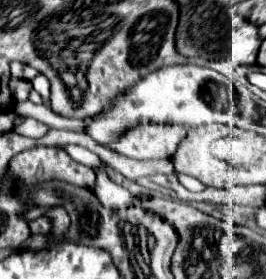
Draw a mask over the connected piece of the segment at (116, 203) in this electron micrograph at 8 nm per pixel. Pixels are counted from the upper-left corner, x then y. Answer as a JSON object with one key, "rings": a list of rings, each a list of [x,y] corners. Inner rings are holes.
{"rings":[[[94,168],[96,172],[96,196],[100,198],[100,202],[108,208],[124,208],[124,206],[132,206],[132,196],[126,188],[118,186],[116,182],[112,182],[106,174],[106,170]],[[104,182],[104,184],[102,184]]]}

